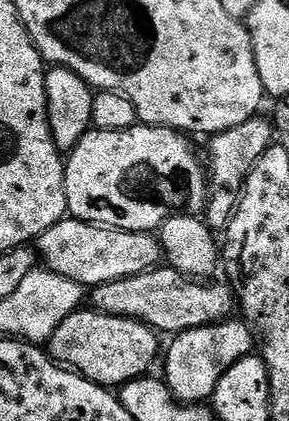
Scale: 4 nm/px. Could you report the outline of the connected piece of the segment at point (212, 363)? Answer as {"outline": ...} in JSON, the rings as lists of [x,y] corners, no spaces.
{"outline":[[[233,318],[224,320],[221,324],[186,330],[173,339],[176,341],[169,348],[167,345],[166,355],[163,357],[165,360],[162,379],[177,400],[185,404],[211,401],[222,374],[226,374],[226,370],[230,370],[230,366],[234,366],[234,362],[242,357],[253,355],[253,329],[243,319],[239,319]]]}

